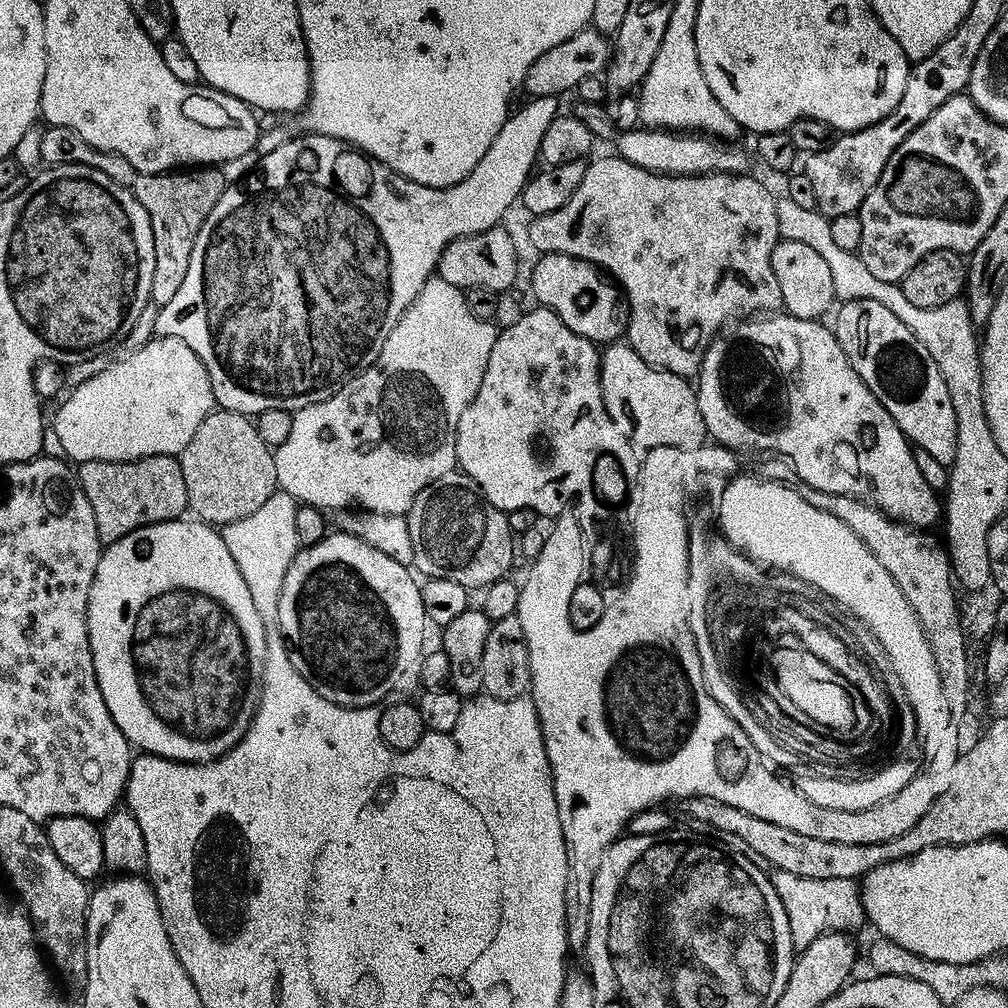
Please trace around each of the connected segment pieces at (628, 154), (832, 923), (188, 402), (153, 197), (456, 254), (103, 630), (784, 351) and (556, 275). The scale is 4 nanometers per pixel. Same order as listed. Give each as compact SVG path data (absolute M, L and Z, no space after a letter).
M635 126L629 132L624 132L616 140L615 151L624 160L634 162L634 166L642 166L651 172L661 172L663 176L705 176L708 172L731 172L744 174L749 171L748 156L739 148L739 143L725 142L715 136L673 132L662 128L645 128Z
M777 870L771 873L770 879L786 910L792 945L797 951L802 951L814 938L827 931L849 932L848 930L858 927L861 921L865 921L857 881L842 878L806 879Z
M157 335L155 339L142 345L121 364L112 364L94 373L89 380L82 381L72 393L68 392L63 397L64 405L56 412L56 440L60 443L59 451L69 461L141 460L144 456L179 457L203 420L213 411L210 378L198 354L194 354L186 342L173 336Z
M219 167L200 168L191 172L171 173L139 173L132 185L135 197L142 202L142 210L150 218L150 230L154 230L154 286L152 287L153 305L159 306L170 302L174 294L182 287L182 281L186 279L186 270L190 270L190 254L194 254L194 242L198 238L198 230L202 230L202 222L214 210L214 206L221 198L228 185L223 169Z
M497 226L487 228L478 234L466 234L454 238L442 250L439 262L436 263L435 275L450 282L450 286L461 290L468 288L485 288L488 292L499 294L507 290L514 282L516 270L516 256L514 245L506 230Z
M188 519L147 524L126 534L126 537L120 538L118 542L107 545L101 551L98 570L94 582L91 583L87 600L87 630L99 689L102 690L111 717L129 743L149 755L206 765L232 749L245 736L246 730L252 724L253 715L260 701L260 691L263 688L265 638L268 628L255 609L254 598L243 581L237 562L226 547L223 535L213 525L200 519Z
M764 314L759 318L748 318L743 322L729 323L713 339L712 343L705 347L704 361L700 364L698 379L695 381L694 387L698 398L698 410L702 410L702 418L706 422L709 437L717 445L728 448L733 454L740 454L740 451L775 454L792 465L801 485L809 484L810 487L817 488L820 494L854 496L857 500L865 500L873 508L886 513L890 519L899 520L902 524L910 524L913 528L928 530L933 527L931 524L935 520L937 523L941 519L941 497L939 495L936 497L935 490L928 485L928 480L924 477L919 462L916 461L915 454L917 455L917 453L914 451L913 445L895 424L894 418L883 408L882 402L878 398L874 398L874 394L870 394L866 382L862 382L862 378L858 378L854 366L850 366L850 358L846 358L846 354L838 342L835 331L829 325L827 328L824 322L803 320L787 314Z
M545 252L541 255L539 262L534 266L532 290L537 305L550 309L574 334L586 338L590 343L597 346L607 346L619 341L625 335L628 327L628 309L622 299L619 287L601 269L588 260L579 260L570 254L561 252Z

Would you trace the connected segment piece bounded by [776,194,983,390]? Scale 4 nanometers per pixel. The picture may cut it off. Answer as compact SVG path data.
M784 194L777 199L778 230L781 240L797 240L806 242L818 255L830 266L830 274L834 278L834 290L836 300L869 300L879 302L886 306L898 319L906 324L911 331L930 350L939 373L944 382L951 386L957 384L973 384L974 389L980 390L983 386L983 371L980 368L980 354L978 351L978 332L970 318L970 310L963 299L951 300L936 309L923 309L914 306L906 300L900 289L900 284L882 282L874 278L870 270L863 264L862 258L850 250L841 250L834 243L834 237L830 234L830 219L816 210L805 210Z

